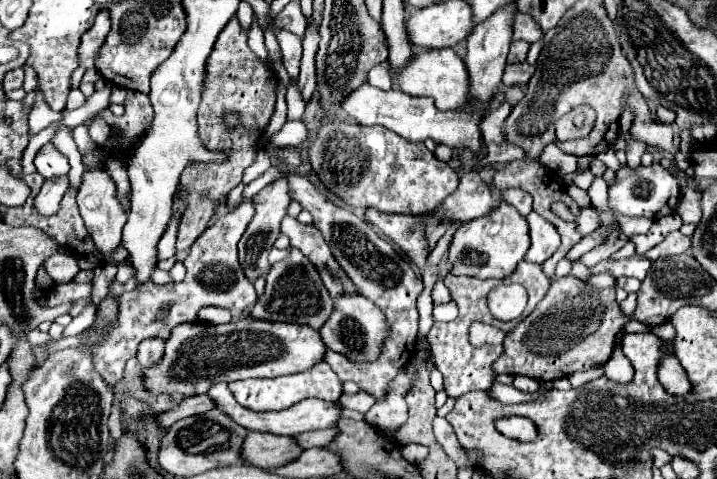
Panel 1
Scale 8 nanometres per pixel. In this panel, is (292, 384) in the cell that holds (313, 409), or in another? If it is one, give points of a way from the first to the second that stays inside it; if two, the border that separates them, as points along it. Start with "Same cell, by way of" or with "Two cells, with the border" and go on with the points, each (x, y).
Two cells, with the border (242, 405), (244, 408), (253, 411), (280, 411), (291, 408), (302, 400), (313, 397), (330, 402), (340, 401)

